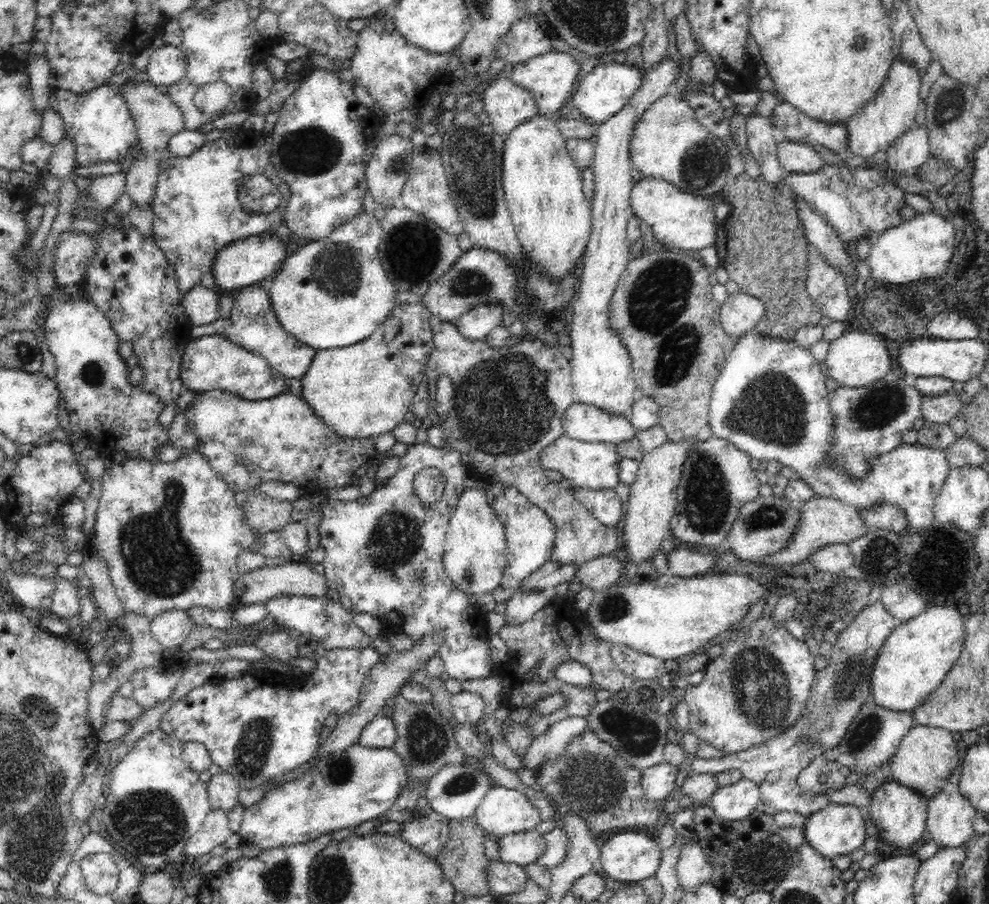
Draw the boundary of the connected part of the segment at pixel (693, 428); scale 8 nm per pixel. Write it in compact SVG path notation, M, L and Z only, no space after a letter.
M650 252L648 256L636 256L635 259L629 259L626 268L620 275L617 287L615 288L612 302L610 302L609 327L621 338L624 348L627 348L631 358L631 367L633 368L633 377L636 381L636 388L640 395L649 396L659 404L659 425L665 430L667 441L678 443L696 438L698 431L703 426L708 425L710 395L713 384L726 362L727 356L732 352L735 345L735 339L728 336L723 329L721 321L720 305L714 301L712 294L712 284L708 281L708 269L701 260L694 260L694 253L682 252Z

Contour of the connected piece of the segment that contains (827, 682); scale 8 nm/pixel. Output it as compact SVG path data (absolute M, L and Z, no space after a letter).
M881 601L872 604L872 606L866 606L844 630L841 630L838 640L832 643L833 653L827 659L828 666L824 670L817 672L806 711L796 724L786 728L782 734L770 738L768 742L762 742L760 746L752 746L748 750L742 750L742 752L725 754L715 759L701 759L695 756L691 766L687 767L689 771L714 775L725 772L725 770L737 770L742 773L743 779L752 780L760 788L761 801L765 804L764 812L770 816L774 816L779 812L796 811L809 817L811 814L822 810L822 808L826 808L830 804L827 791L812 796L805 794L797 784L799 773L804 768L807 768L816 756L820 756L823 752L832 750L840 744L856 714L860 712L864 704L869 702L872 668L876 664L876 658L878 658L878 654L880 654L882 646L884 646L884 641L890 637L890 633L900 624L902 622L896 620L895 616L892 616L884 608Z

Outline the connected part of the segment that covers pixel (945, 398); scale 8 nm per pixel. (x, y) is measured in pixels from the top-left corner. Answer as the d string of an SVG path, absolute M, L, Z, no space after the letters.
M955 389L938 396L923 396L922 398L922 415L929 423L938 423L948 425L952 418L956 418L963 412L969 399Z

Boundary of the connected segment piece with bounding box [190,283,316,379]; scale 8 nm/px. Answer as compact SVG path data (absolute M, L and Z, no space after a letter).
M254 283L237 289L232 293L234 307L229 318L220 317L218 320L201 327L193 327L190 338L199 336L222 335L234 344L264 357L274 370L283 377L301 379L316 354L316 350L302 344L296 337L284 331L276 313L272 309L270 294L264 290L261 283Z

